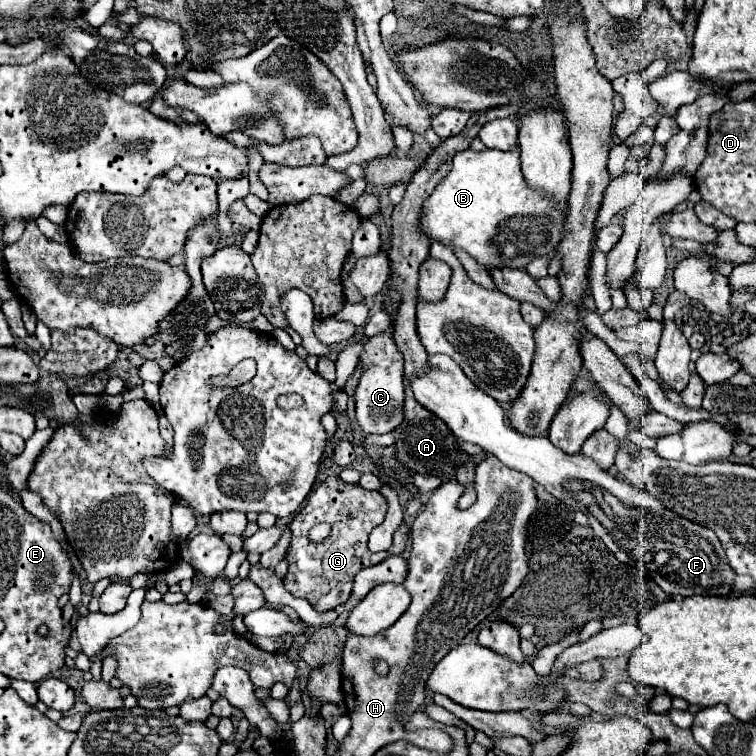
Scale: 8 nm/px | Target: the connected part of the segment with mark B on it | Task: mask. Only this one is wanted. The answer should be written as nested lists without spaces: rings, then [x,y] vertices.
[[[513,147],[509,151],[459,151],[453,157],[449,175],[425,201],[421,227],[433,241],[465,249],[485,269],[499,265],[523,269],[531,259],[557,249],[563,221],[563,211],[543,191],[535,191],[525,183],[519,147]]]

